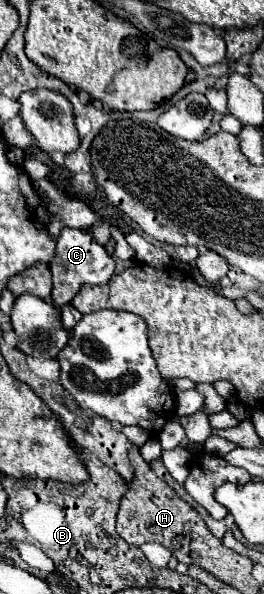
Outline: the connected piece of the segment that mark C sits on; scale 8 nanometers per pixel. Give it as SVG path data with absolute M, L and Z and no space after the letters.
M64 228L58 236L56 244L56 258L50 264L52 270L52 306L56 310L62 310L70 300L76 296L82 284L108 284L108 280L114 274L114 260L106 254L106 250L92 240L92 236L86 230L78 228Z

